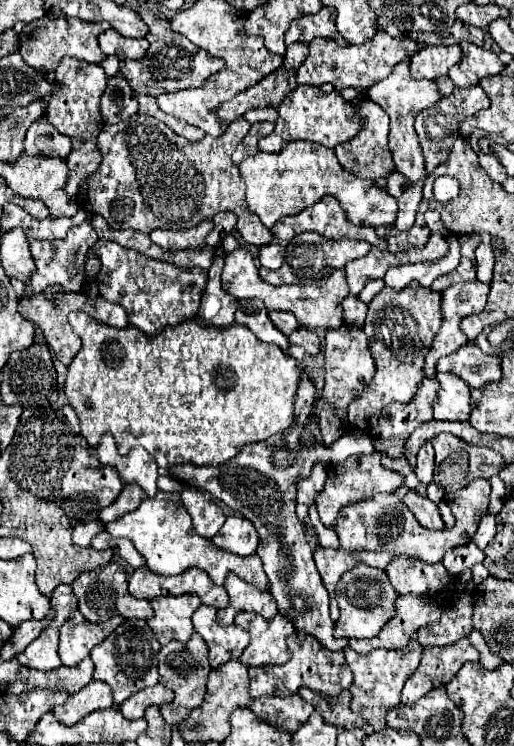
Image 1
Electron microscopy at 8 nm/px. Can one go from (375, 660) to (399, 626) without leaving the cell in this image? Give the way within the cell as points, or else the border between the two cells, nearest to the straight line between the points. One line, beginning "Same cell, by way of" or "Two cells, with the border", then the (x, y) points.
Two cells, with the border (349, 646), (356, 653), (365, 655), (379, 648), (389, 650), (401, 649), (415, 637)

